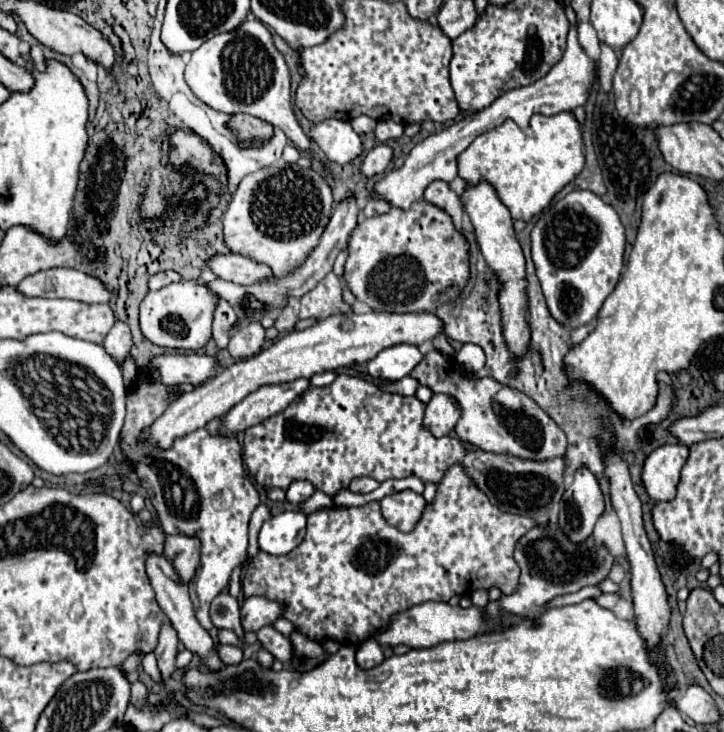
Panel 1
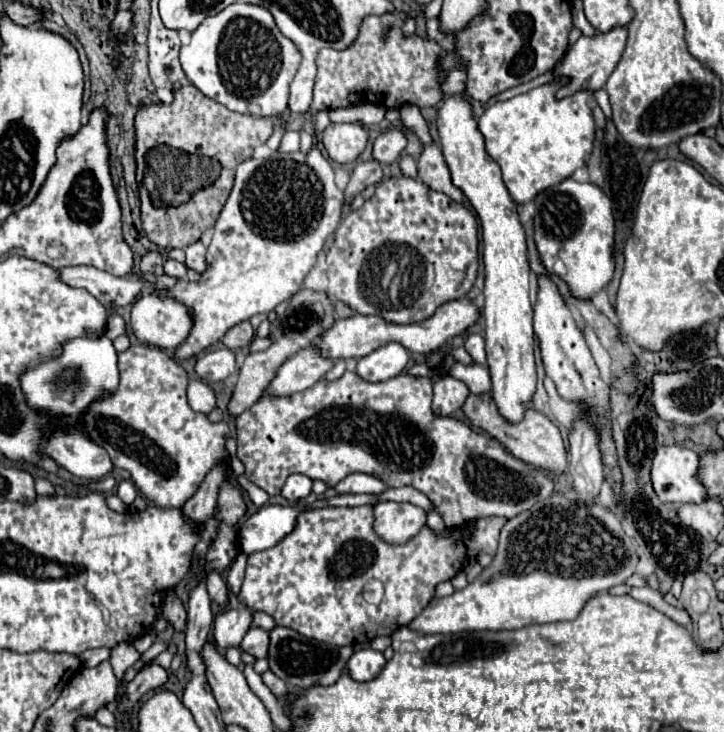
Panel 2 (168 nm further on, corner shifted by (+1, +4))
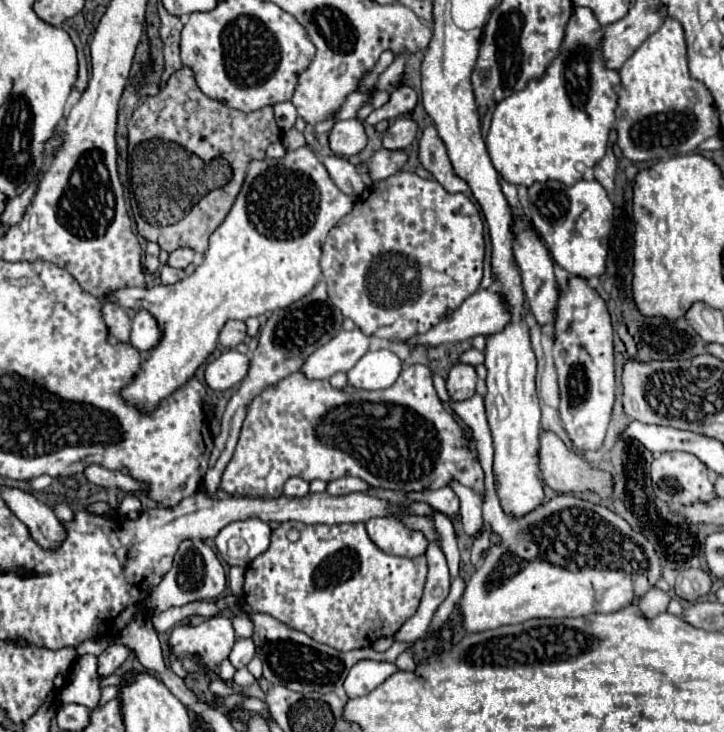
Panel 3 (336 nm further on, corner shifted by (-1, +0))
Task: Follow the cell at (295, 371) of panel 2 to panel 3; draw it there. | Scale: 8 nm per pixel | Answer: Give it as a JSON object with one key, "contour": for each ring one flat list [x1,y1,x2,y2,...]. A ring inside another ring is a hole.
{"contour":[[359,329,341,331,321,349,307,357,301,371,309,379,329,379,343,371,347,373,367,353,367,335]]}

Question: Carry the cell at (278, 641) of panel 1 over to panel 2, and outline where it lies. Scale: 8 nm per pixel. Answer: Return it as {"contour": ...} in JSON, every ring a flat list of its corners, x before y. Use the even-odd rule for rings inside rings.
{"contour":[[251,627,247,637,241,641,241,647,255,659,265,659,269,651,269,631,261,627]]}

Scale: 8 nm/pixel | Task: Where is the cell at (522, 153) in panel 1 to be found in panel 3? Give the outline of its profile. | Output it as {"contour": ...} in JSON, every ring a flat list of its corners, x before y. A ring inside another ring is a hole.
{"contour":[[575,5,573,15,565,29,565,39,561,43,559,55,551,61,545,75,541,79,529,81,525,89,497,103,491,119,491,129,487,135,487,151,493,161,493,167,505,181,529,187,535,181,557,179,563,181,565,185,573,185,583,177,587,167,593,167,597,159,605,155,609,131,615,127,615,107,617,107,615,87,621,83,621,79,619,71,607,69,601,51,601,41,603,41,603,27,595,19,593,11]]}

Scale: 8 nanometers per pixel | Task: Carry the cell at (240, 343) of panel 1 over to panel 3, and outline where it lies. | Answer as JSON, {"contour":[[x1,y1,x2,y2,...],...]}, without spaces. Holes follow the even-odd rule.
{"contour":[[235,319,227,321,227,323,223,325,221,333,219,333,219,343,221,343,223,347,229,347,229,349,237,347,237,345,243,343,245,339,247,339,247,335,245,335,245,323,243,323,243,321,235,321]]}

